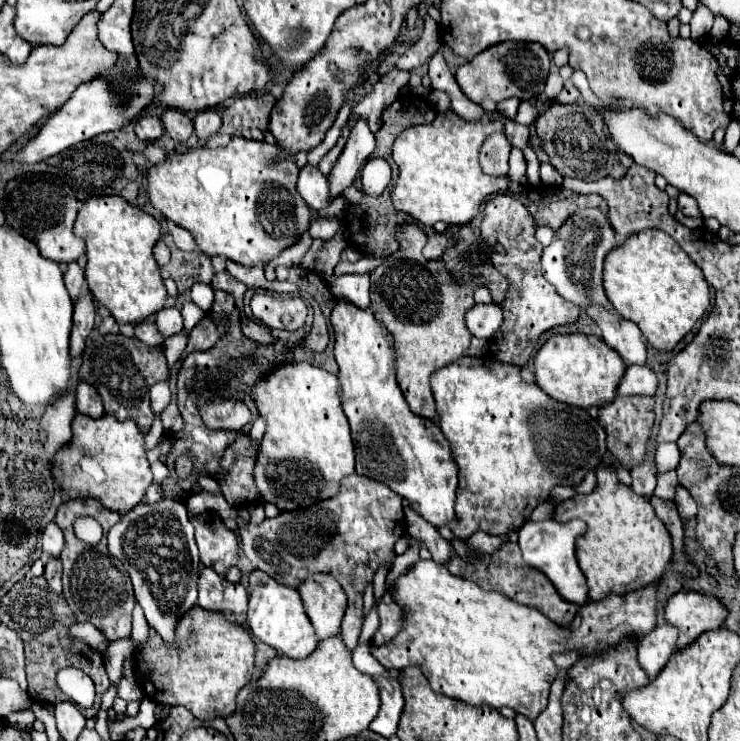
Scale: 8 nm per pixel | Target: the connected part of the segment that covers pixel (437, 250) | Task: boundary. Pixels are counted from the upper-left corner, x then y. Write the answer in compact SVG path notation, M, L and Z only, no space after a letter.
M430 228L428 230L428 244L426 244L426 258L440 258L444 254L444 246L442 246L442 236Z

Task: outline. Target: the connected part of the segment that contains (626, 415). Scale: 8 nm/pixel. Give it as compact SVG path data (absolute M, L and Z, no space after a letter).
M616 396L614 402L600 408L598 424L606 430L606 446L614 458L626 466L634 468L642 464L646 454L646 442L654 426L654 398L650 396Z

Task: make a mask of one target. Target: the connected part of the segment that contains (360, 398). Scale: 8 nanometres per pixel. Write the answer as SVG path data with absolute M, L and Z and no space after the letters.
M338 300L332 316L330 316L336 346L334 356L340 366L338 382L340 382L340 402L344 408L344 414L350 422L354 452L356 452L356 474L362 474L366 478L372 478L376 482L386 484L390 490L400 494L410 502L412 508L424 520L428 520L434 526L446 526L450 520L454 520L454 500L456 500L456 488L458 488L458 468L452 460L450 446L444 440L440 428L436 422L428 422L426 418L414 414L404 396L400 386L396 384L396 372L394 372L394 350L392 350L392 336L390 332L374 318L372 308L358 308L350 304L348 300Z

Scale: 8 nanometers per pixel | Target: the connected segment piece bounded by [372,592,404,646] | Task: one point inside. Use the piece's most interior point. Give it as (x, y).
(391, 615)

